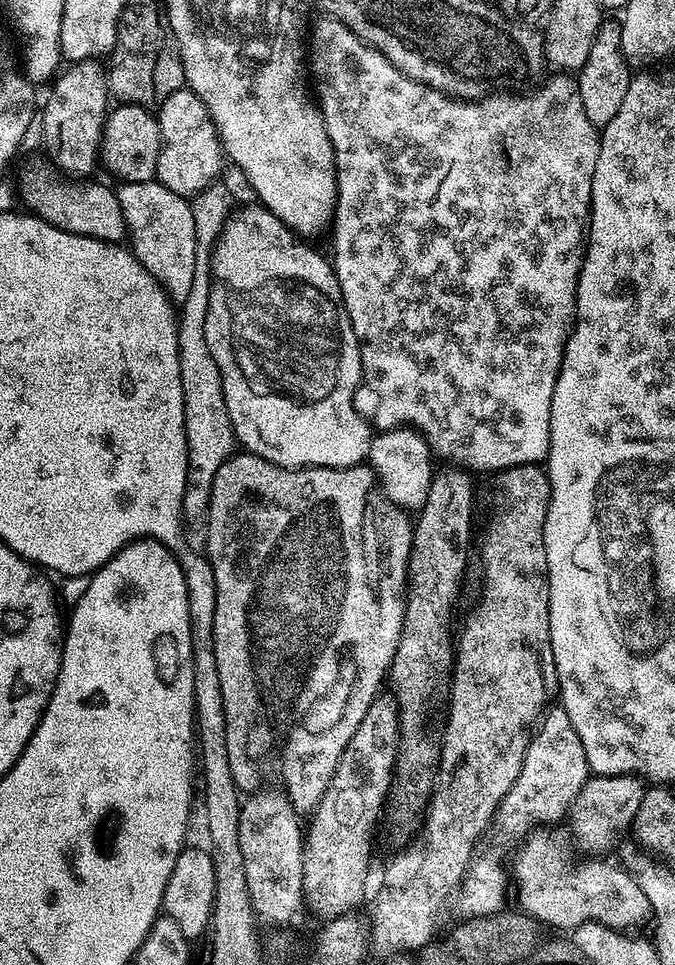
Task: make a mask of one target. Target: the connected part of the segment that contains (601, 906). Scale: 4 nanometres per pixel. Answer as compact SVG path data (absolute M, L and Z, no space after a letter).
M536 840L528 852L528 861L520 868L520 904L522 912L539 921L541 925L549 924L552 928L574 930L583 924L604 924L607 928L617 930L636 930L654 916L650 898L644 892L644 884L636 881L628 872L615 868L612 864L602 864L601 859L590 858L586 864L572 868L572 860L564 852L552 856L552 844L548 840Z

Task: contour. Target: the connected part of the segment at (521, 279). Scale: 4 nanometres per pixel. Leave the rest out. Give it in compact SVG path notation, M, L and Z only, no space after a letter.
M320 18L310 28L310 72L320 83L320 96L318 92L318 107L324 115L326 130L330 134L332 149L336 155L336 214L334 217L334 229L336 237L332 240L331 262L332 268L338 278L338 286L342 290L342 298L346 310L350 314L350 322L354 326L354 334L360 339L360 375L362 377L363 391L372 395L372 416L370 424L376 430L391 430L394 428L411 428L420 433L437 457L440 456L452 466L459 466L473 473L489 472L495 474L506 468L522 466L523 464L540 464L547 461L548 447L550 446L550 412L554 402L555 386L558 382L560 367L564 361L564 347L568 344L568 337L572 335L572 329L576 326L576 291L580 282L580 271L583 270L584 257L586 255L586 237L592 214L592 183L594 182L594 166L598 166L598 154L600 153L600 132L597 125L586 118L586 106L582 106L580 86L575 79L568 74L552 74L548 81L537 92L528 92L525 96L520 94L489 94L476 100L460 100L447 96L445 92L431 88L426 84L420 84L412 80L402 70L394 67L377 48L364 43L352 33L342 22L331 18Z

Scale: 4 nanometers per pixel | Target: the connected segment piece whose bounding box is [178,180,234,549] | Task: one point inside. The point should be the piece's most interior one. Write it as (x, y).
(209, 438)

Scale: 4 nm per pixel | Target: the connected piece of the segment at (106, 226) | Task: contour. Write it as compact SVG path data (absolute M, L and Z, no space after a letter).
M47 159L32 160L20 172L20 196L18 192L18 200L25 204L23 207L27 209L33 216L39 216L40 219L50 222L54 226L58 226L67 232L74 234L82 234L90 238L98 238L99 240L110 240L120 242L125 239L126 229L124 219L122 218L122 206L118 206L118 198L116 192L111 188L108 189L104 184L91 184L93 181L88 178L65 178L60 168L53 166Z

